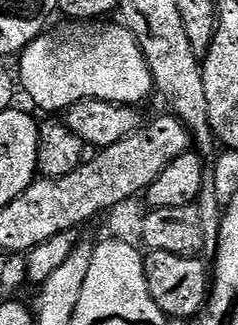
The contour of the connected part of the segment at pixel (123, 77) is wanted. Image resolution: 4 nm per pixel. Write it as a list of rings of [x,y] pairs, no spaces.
[[[68,22],[59,35],[38,35],[18,56],[18,82],[41,110],[63,113],[83,99],[140,105],[153,95],[150,67],[133,33],[118,22],[109,22]]]

